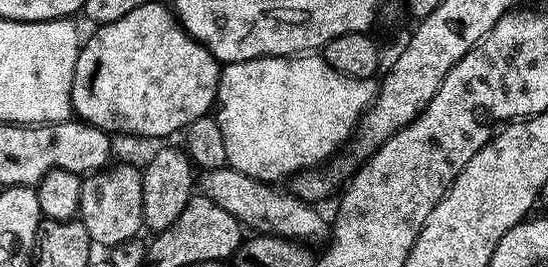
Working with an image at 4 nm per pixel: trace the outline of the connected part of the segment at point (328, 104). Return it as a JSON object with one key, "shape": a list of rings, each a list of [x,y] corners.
{"shape":[[[318,54],[261,56],[248,62],[225,65],[218,74],[218,99],[212,115],[214,121],[220,126],[220,134],[224,134],[224,150],[226,151],[226,161],[229,167],[243,172],[244,175],[248,175],[252,179],[265,182],[278,182],[276,180],[282,180],[285,176],[293,178],[300,172],[317,169],[322,166],[326,159],[327,163],[353,137],[354,130],[358,127],[358,121],[361,120],[367,108],[374,103],[374,98],[378,94],[378,85],[379,81],[377,79],[357,80],[351,76],[340,74],[340,70],[332,70],[332,66],[328,66],[328,62]]]}

